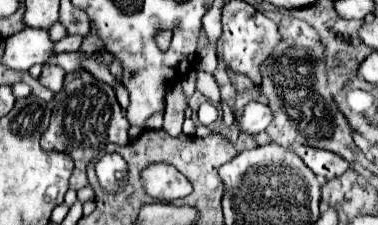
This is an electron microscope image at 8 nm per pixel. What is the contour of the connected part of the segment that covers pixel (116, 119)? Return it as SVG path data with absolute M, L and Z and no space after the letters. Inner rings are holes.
M73 72L65 76L65 84L61 92L55 94L55 106L53 106L53 116L47 132L41 136L41 146L43 150L57 150L65 152L75 160L73 176L71 176L71 188L79 190L87 186L87 174L85 168L105 148L105 140L127 146L129 144L129 124L127 118L115 98L115 90L97 80L89 72Z

